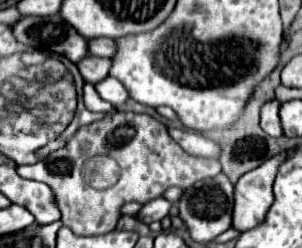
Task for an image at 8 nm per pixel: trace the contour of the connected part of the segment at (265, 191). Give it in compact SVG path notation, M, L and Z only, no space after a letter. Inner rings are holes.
M278 154L266 160L266 164L246 172L236 182L236 190L234 190L236 202L234 202L232 226L238 232L256 228L266 218L266 210L270 210L274 202L272 184L274 184L274 176L276 176L276 170L282 158L284 154Z

